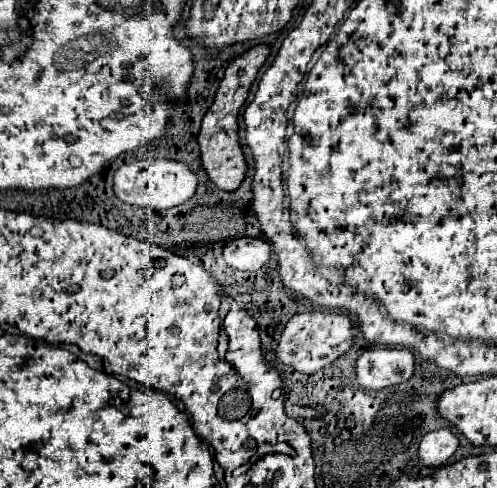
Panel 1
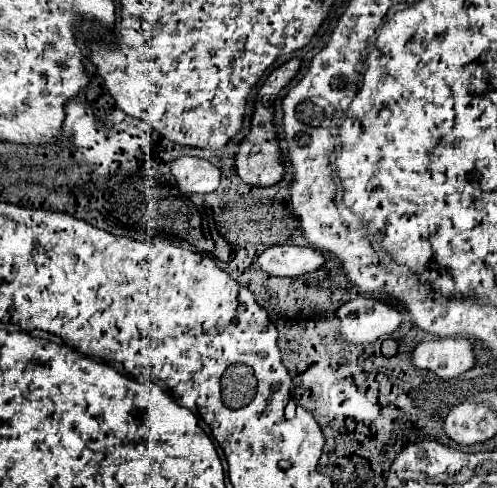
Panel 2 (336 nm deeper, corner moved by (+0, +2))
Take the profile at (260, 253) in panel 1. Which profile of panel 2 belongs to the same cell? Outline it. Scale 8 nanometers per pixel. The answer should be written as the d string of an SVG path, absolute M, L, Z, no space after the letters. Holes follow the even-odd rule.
M275 245L259 255L259 265L269 275L299 277L317 271L325 265L325 255L313 247Z

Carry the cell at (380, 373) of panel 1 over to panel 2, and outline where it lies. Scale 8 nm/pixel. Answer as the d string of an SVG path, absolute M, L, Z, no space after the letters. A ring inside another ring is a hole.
M459 337L425 341L413 349L411 357L417 369L429 369L441 379L459 377L475 365L473 343Z

